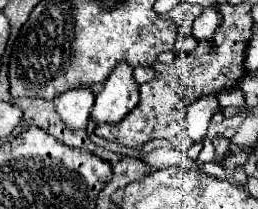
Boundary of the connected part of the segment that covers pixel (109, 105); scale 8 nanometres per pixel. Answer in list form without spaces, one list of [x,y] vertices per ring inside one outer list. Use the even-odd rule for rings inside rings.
[[[126,62],[118,64],[104,82],[104,88],[96,94],[92,120],[98,124],[120,122],[140,102],[138,86],[140,84],[134,80],[134,68]]]

